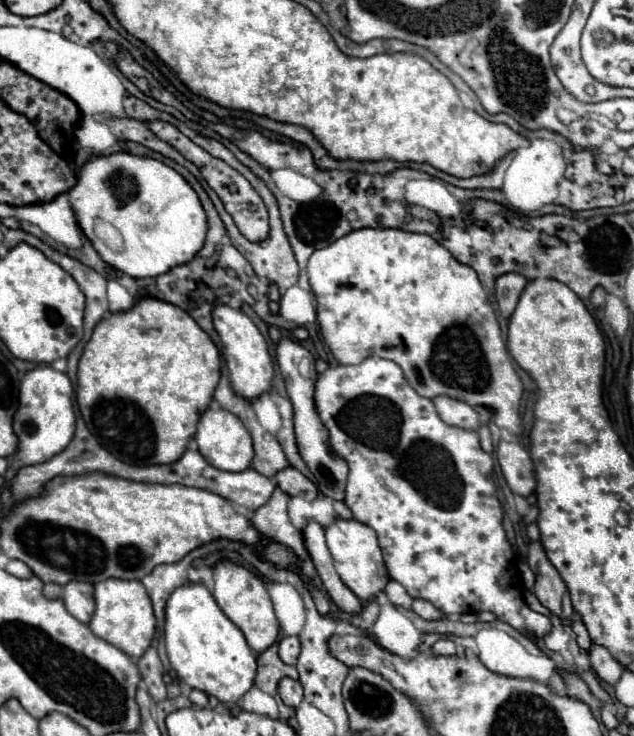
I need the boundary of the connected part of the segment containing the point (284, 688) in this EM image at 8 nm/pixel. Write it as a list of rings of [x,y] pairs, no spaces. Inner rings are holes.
[[[283,677],[279,681],[279,697],[283,699],[285,705],[289,707],[297,707],[303,701],[303,689],[301,683],[291,679],[291,677]]]

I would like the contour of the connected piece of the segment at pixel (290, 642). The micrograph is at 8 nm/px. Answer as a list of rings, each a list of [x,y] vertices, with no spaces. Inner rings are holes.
[[[283,637],[279,641],[279,657],[281,657],[283,663],[295,665],[297,657],[299,657],[299,651],[301,651],[299,637]]]

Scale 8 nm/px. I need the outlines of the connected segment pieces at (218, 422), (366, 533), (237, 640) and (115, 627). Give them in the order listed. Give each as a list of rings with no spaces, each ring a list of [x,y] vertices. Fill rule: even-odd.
[[[207,409],[197,425],[197,433],[195,433],[197,445],[201,455],[217,469],[223,471],[245,471],[251,467],[253,461],[253,441],[249,437],[249,431],[245,429],[245,425],[241,423],[241,419],[225,409]]]
[[[337,517],[327,529],[325,529],[325,537],[327,537],[327,547],[331,551],[333,563],[335,563],[335,571],[339,573],[341,581],[361,599],[361,601],[369,601],[371,597],[375,597],[379,591],[385,589],[387,581],[389,581],[389,573],[385,569],[383,557],[381,557],[381,549],[377,545],[377,535],[373,533],[373,529],[369,529],[369,525],[355,521],[355,519],[341,519]]]
[[[203,583],[177,587],[165,603],[165,647],[177,675],[193,689],[215,695],[229,709],[253,687],[257,661],[241,629],[225,617]]]
[[[111,577],[95,583],[95,613],[91,617],[89,627],[97,637],[109,641],[123,653],[135,659],[141,657],[155,633],[153,607],[141,581],[125,581],[125,579]]]

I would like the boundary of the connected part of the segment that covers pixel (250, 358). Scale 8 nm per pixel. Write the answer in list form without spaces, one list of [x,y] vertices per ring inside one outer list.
[[[217,305],[211,311],[211,315],[215,331],[219,333],[223,343],[223,357],[227,361],[233,389],[245,399],[259,397],[271,387],[271,377],[273,377],[273,361],[267,351],[267,341],[263,339],[255,323],[241,309],[233,309],[229,305]]]

